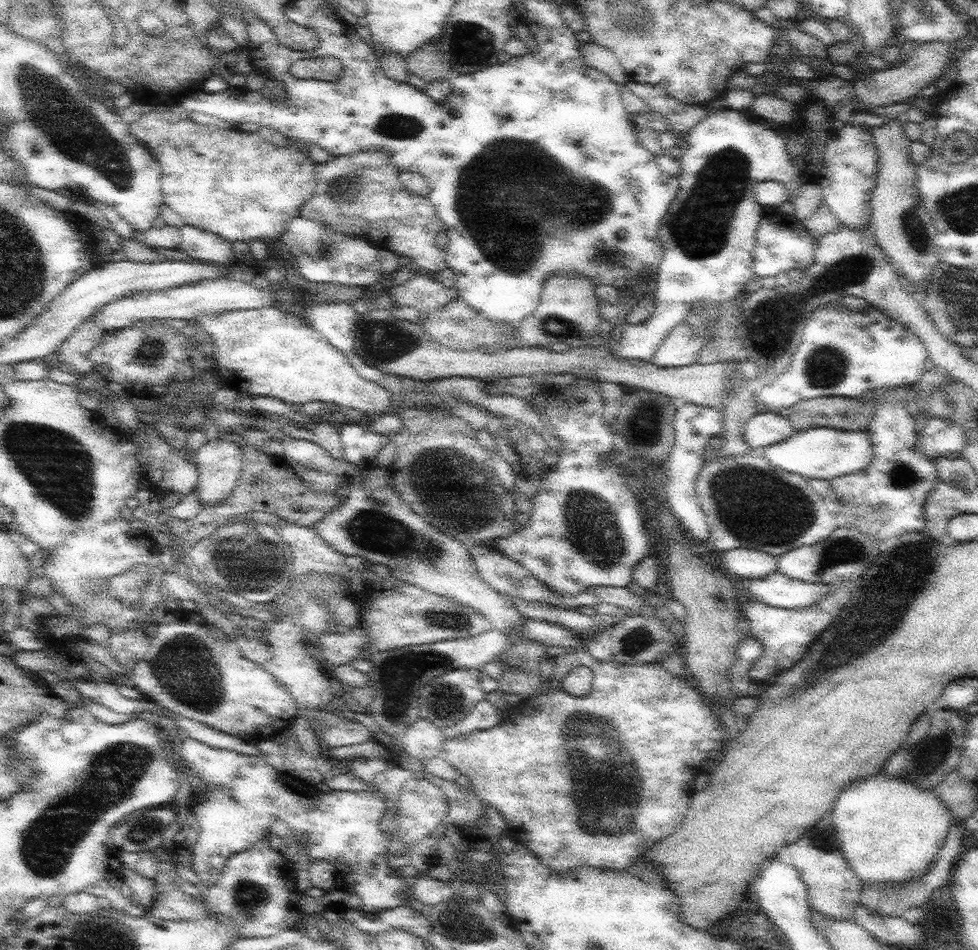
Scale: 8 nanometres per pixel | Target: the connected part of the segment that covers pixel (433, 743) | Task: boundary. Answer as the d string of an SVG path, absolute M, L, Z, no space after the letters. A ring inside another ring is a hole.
M420 718L407 728L400 750L420 761L428 762L435 756L442 755L443 747L442 729L430 721Z

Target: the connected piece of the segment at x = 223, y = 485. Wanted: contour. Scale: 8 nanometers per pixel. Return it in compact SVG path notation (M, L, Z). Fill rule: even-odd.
M219 438L208 441L207 444L195 451L195 463L199 474L196 490L201 508L214 508L232 494L241 475L243 465L242 443L224 441Z

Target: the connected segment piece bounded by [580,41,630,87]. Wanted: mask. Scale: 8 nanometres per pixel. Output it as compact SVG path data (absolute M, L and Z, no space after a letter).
M590 41L589 43L584 42L580 47L580 54L584 57L588 66L606 73L621 87L630 80L629 75L623 69L619 58L614 54L613 50Z

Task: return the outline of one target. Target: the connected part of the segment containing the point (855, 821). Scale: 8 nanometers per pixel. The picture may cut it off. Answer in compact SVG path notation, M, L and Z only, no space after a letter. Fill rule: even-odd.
M884 772L847 786L832 817L840 849L863 886L896 886L924 876L955 824L954 815L933 789L918 788Z

